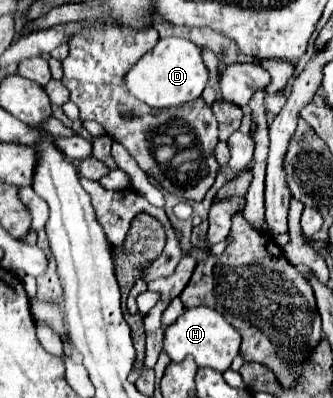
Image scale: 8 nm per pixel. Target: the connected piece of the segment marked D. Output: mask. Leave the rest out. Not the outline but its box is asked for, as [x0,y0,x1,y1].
[124,38,208,108]

